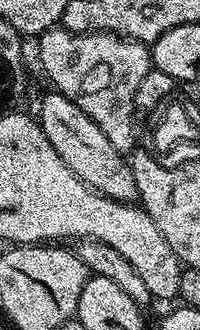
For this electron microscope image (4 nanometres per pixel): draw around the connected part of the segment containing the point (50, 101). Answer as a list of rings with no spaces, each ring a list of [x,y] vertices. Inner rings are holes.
[[[49,92],[42,98],[42,118],[40,125],[44,136],[48,136],[48,144],[56,148],[56,156],[72,168],[72,172],[86,186],[90,186],[98,194],[108,196],[117,202],[133,203],[138,196],[136,180],[132,180],[132,168],[128,161],[127,155],[121,150],[112,148],[108,136],[92,124],[68,96],[57,92]]]

